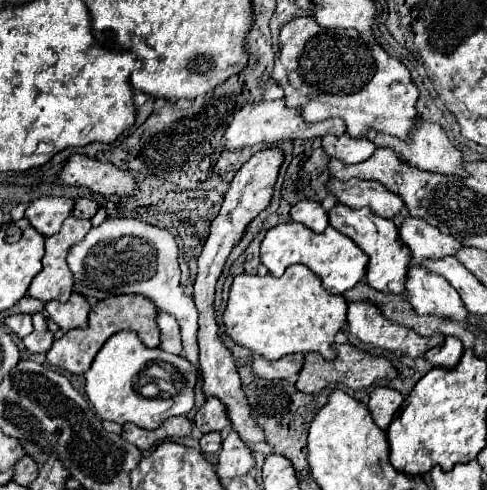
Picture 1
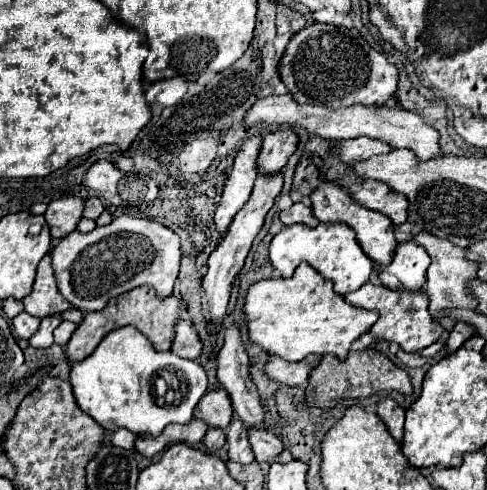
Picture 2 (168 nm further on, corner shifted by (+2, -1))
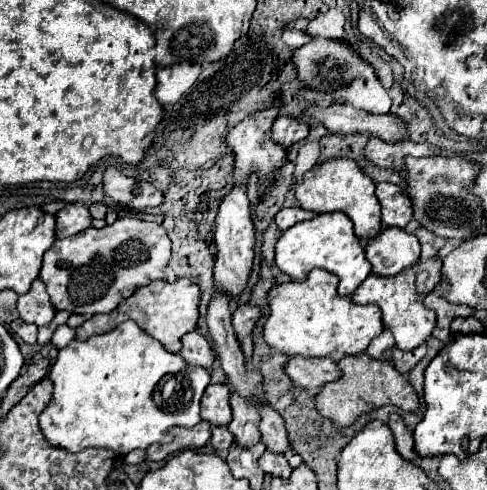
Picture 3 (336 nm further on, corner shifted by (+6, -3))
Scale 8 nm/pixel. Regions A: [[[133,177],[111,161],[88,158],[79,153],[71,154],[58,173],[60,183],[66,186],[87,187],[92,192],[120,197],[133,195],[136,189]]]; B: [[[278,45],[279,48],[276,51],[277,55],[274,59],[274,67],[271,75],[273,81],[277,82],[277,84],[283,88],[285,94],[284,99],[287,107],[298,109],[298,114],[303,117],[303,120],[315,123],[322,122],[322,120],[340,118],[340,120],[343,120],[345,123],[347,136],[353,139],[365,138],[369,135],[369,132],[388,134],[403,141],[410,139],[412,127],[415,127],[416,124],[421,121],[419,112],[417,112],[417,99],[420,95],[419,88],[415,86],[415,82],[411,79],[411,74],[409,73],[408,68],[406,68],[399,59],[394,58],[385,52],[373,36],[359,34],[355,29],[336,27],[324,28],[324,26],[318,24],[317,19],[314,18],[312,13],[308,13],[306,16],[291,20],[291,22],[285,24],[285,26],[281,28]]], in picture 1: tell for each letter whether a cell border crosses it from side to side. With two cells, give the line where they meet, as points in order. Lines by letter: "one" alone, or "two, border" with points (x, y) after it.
A: one
B: one

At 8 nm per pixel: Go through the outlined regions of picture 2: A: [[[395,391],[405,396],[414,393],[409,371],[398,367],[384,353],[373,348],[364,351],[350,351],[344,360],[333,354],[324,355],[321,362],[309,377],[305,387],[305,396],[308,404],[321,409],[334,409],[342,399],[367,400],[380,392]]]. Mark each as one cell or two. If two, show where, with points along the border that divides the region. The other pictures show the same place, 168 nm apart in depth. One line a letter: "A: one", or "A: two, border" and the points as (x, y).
A: one

